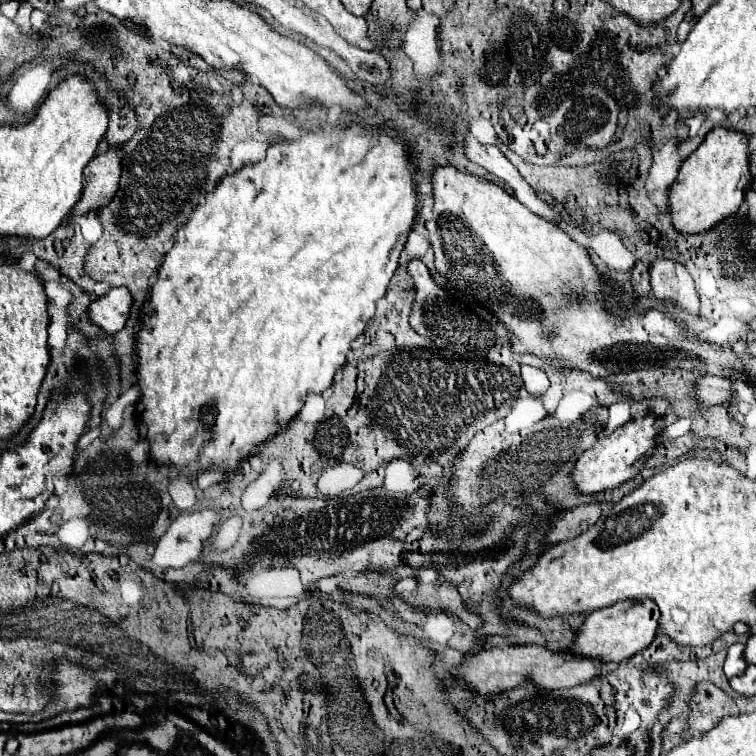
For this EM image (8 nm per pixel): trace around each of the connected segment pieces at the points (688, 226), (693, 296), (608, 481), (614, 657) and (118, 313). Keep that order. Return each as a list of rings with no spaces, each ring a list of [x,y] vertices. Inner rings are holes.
[[[714,128],[706,134],[704,142],[684,160],[668,194],[668,214],[672,218],[672,226],[680,234],[708,232],[712,226],[738,212],[744,200],[744,192],[752,182],[746,146],[748,138],[744,134],[730,132],[726,128]]]
[[[658,258],[650,268],[652,292],[660,302],[670,302],[688,312],[690,318],[698,318],[700,300],[694,290],[694,280],[686,272],[684,264]]]
[[[646,414],[642,420],[630,420],[628,424],[616,428],[614,432],[602,432],[598,436],[598,442],[594,444],[594,448],[586,450],[572,474],[570,474],[570,480],[576,488],[578,494],[582,496],[592,496],[592,494],[598,494],[598,492],[606,492],[606,490],[614,490],[618,488],[622,482],[634,478],[646,464],[646,460],[652,456],[654,452],[654,446],[656,446],[656,424],[658,424],[658,418],[654,418],[652,414]]]
[[[620,602],[608,610],[592,612],[584,624],[576,630],[576,638],[568,650],[582,658],[596,658],[598,662],[622,662],[638,652],[642,652],[656,636],[658,614],[650,602]]]
[[[110,288],[104,296],[96,298],[88,306],[88,318],[106,334],[116,334],[124,328],[130,306],[132,296],[126,288]]]

